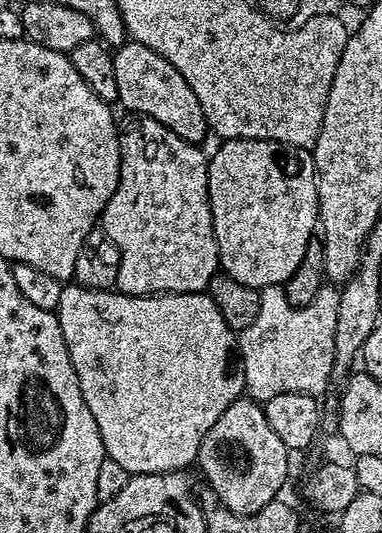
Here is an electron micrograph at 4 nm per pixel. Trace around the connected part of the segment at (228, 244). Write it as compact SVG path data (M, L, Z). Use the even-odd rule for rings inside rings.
M228 139L218 145L220 147L215 152L210 152L207 161L207 192L209 193L209 205L213 217L213 233L219 250L219 266L229 277L241 281L241 285L262 289L286 284L286 279L293 278L295 270L302 265L303 258L307 255L307 246L311 243L311 234L316 234L317 231L319 198L315 184L315 156L306 147L294 147L288 143L278 143L268 139Z

